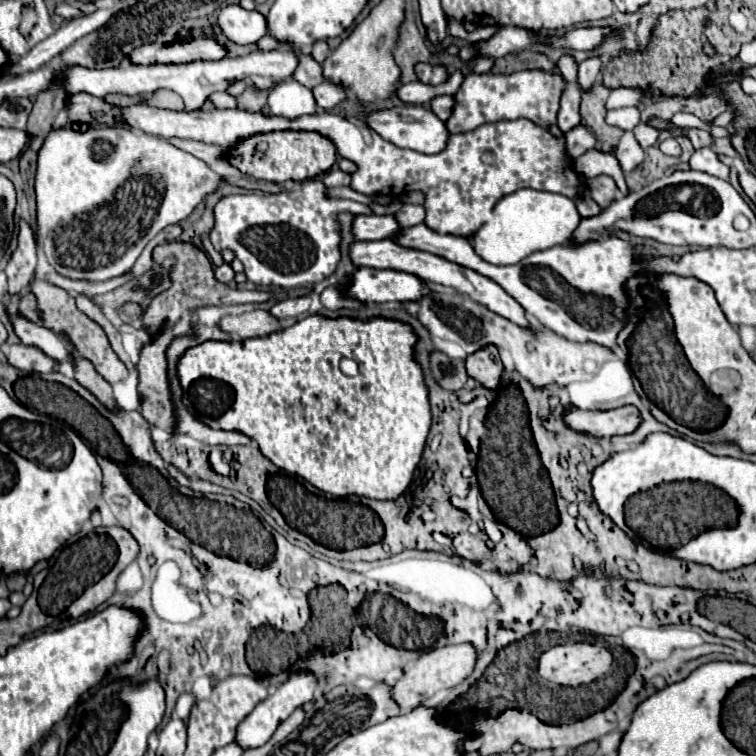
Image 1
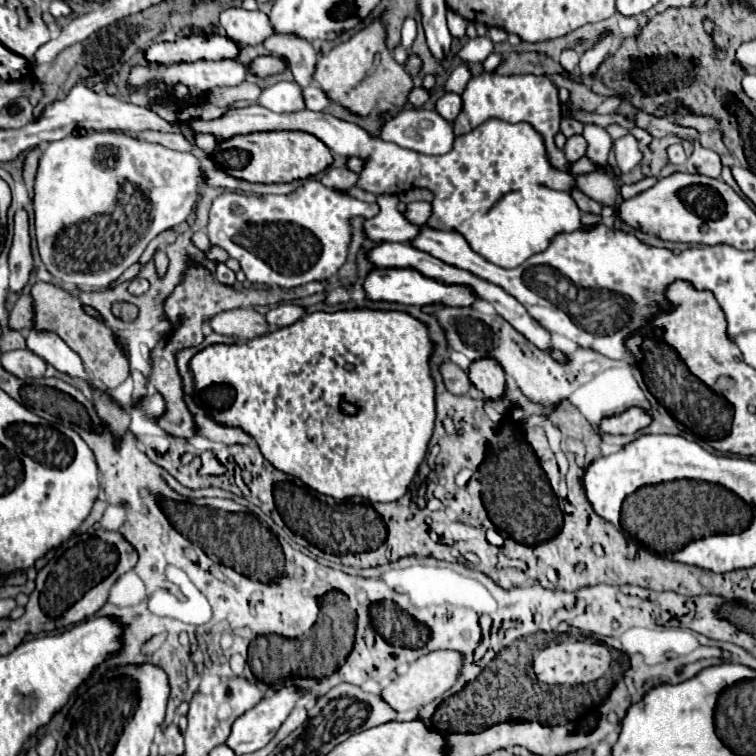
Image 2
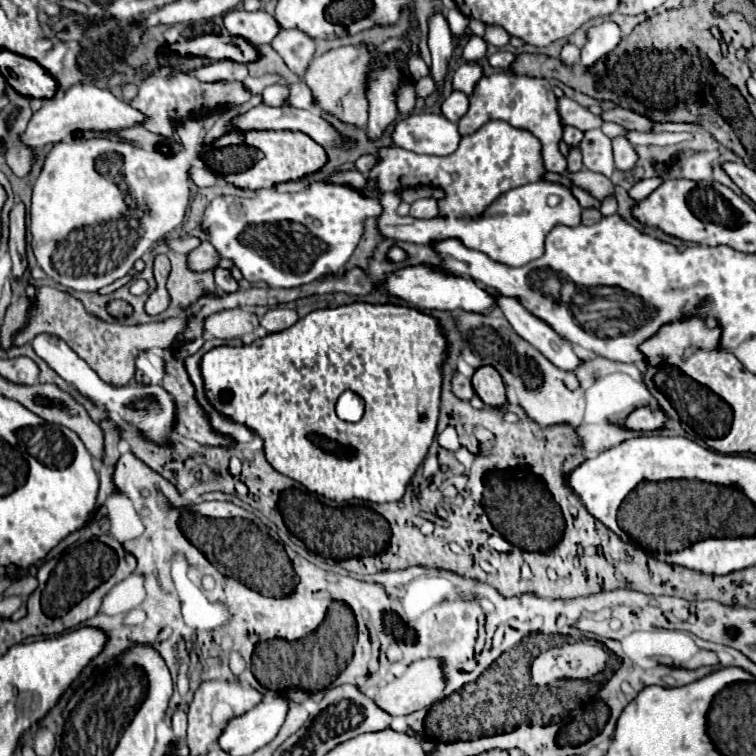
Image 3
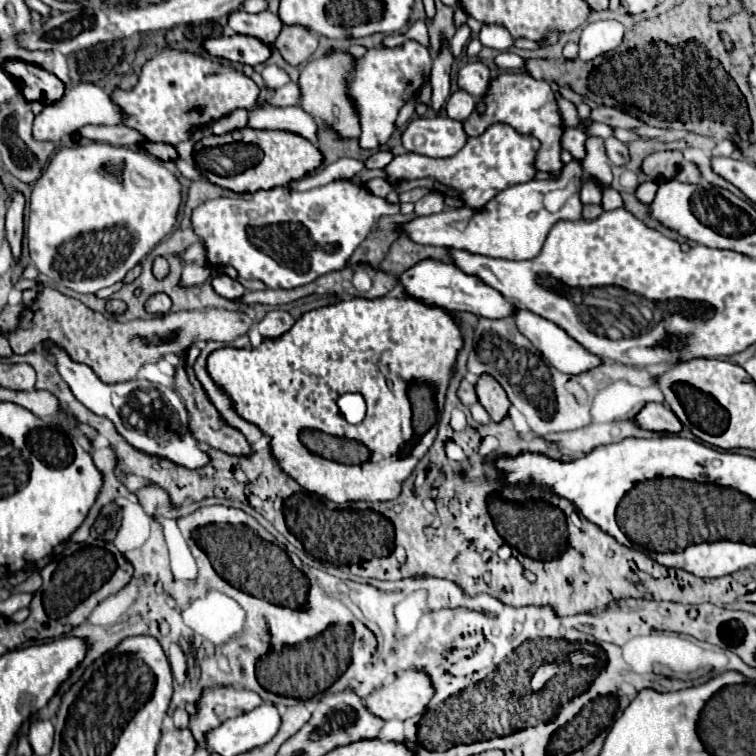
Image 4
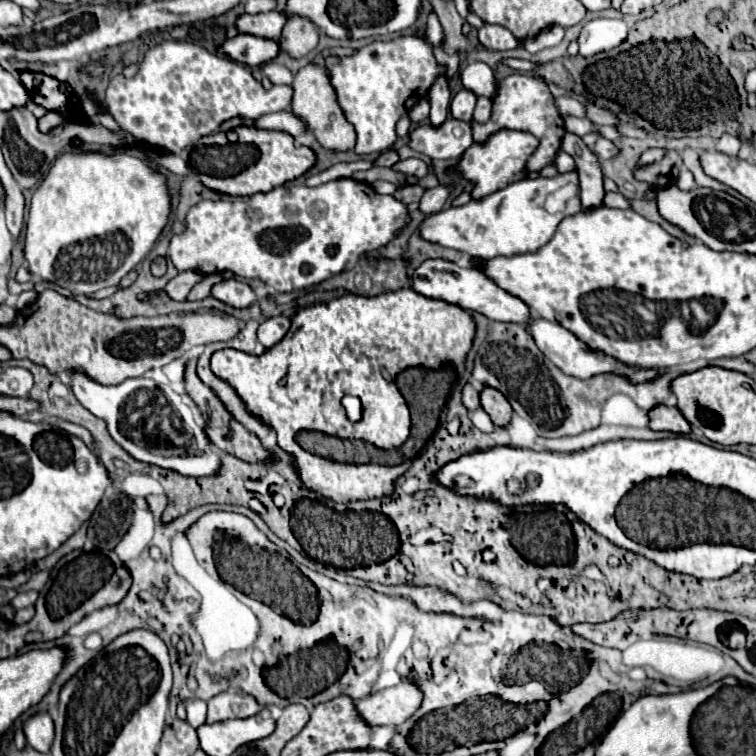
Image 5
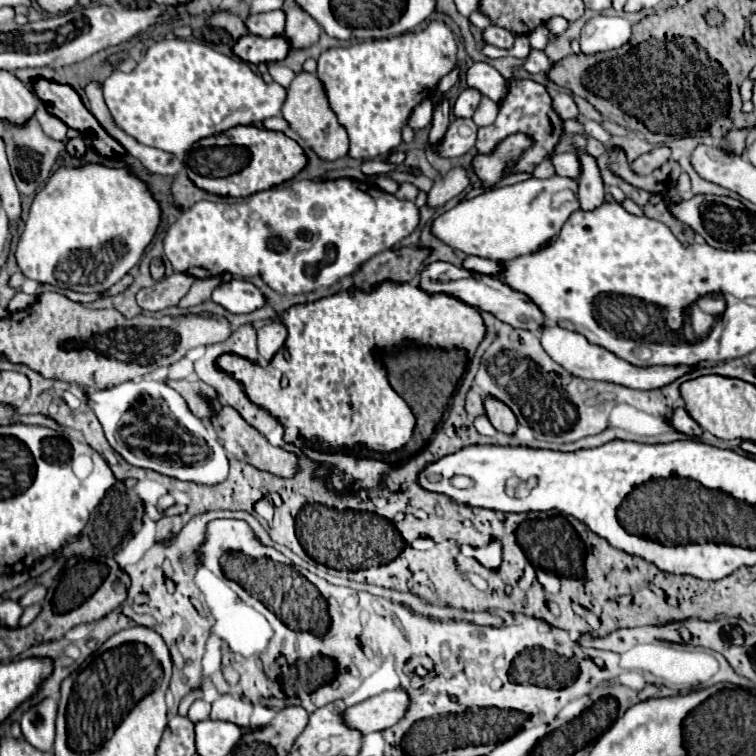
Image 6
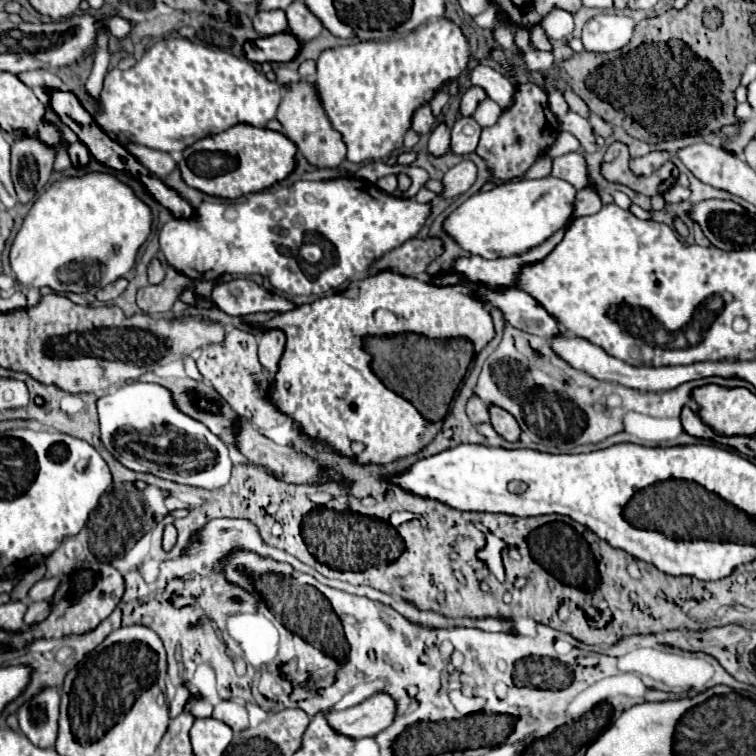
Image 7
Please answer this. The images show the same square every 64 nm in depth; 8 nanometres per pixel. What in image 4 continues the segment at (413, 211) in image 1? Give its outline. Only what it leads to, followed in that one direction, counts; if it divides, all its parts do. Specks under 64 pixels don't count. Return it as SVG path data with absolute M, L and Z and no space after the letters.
M428 192L424 198L420 198L414 204L414 212L418 216L430 216L430 214L438 214L446 208L444 204L444 196L440 192Z

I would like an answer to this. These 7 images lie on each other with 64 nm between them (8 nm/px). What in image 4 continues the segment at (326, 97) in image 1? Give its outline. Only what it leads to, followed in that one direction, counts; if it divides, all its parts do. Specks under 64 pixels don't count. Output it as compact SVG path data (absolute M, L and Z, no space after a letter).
M288 82L286 86L282 86L282 88L278 88L270 94L266 98L266 104L268 106L278 106L278 108L298 106L300 104L300 88L294 82Z

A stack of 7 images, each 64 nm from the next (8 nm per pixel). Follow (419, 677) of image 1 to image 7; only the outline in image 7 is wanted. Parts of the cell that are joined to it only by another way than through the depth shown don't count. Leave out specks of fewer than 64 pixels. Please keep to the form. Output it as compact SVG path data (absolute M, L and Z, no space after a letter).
M374 694L354 708L328 714L328 724L332 730L352 740L376 736L380 730L388 728L392 720L394 700L388 694Z

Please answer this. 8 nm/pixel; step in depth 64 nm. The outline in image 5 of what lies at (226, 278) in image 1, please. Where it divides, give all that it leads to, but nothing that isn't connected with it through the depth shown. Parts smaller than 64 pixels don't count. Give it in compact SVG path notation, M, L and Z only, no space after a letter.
M236 278L222 280L220 284L216 284L212 288L212 296L232 308L250 308L256 302L254 290L246 282L240 282Z

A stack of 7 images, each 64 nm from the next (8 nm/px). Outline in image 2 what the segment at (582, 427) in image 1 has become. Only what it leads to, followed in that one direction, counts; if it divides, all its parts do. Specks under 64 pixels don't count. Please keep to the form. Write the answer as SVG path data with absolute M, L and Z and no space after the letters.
M628 408L626 412L612 416L612 418L604 418L600 424L602 432L610 432L610 434L634 434L638 430L642 430L644 426L648 426L648 422L652 422L652 416L642 410L642 408Z

